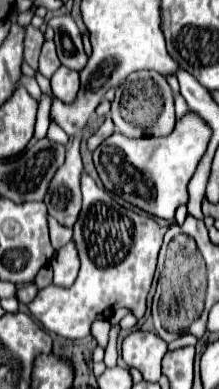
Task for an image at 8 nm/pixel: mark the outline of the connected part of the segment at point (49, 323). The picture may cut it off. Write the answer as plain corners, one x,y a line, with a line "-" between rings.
86,173
82,175
82,197
82,211
74,225
74,241
82,261
78,279
72,287
48,285
40,289
38,297
28,305
30,313
48,331
66,339
88,337
92,323
100,317
108,319
114,305
122,305
130,309
136,319
142,319
164,237
150,215
138,213
130,203
100,189

